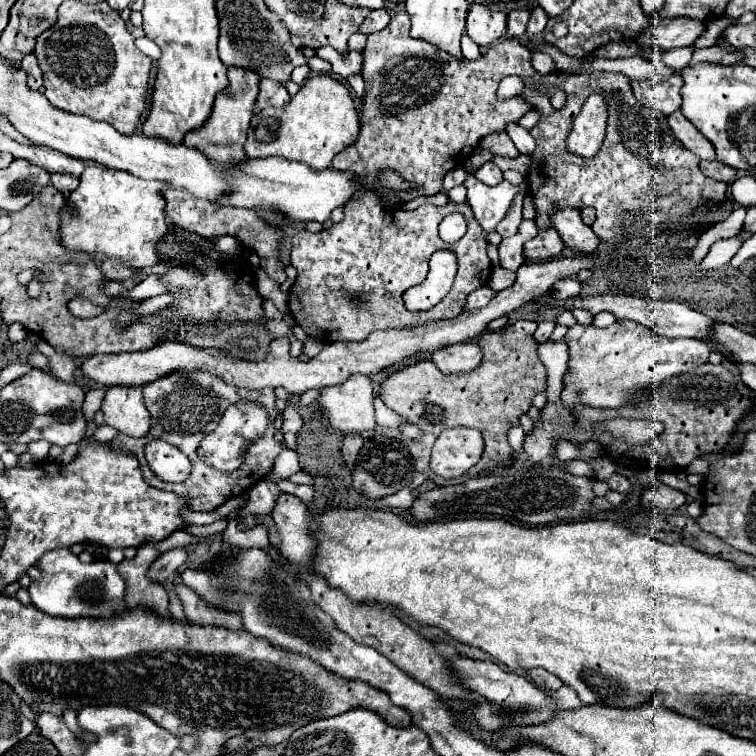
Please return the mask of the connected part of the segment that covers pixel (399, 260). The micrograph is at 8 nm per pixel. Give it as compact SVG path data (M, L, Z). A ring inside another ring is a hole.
M371 190L355 192L345 208L345 218L339 224L323 228L317 234L299 230L293 236L291 264L297 270L297 280L289 290L289 312L305 334L319 342L359 342L375 330L419 328L437 320L457 318L463 312L467 294L485 286L491 276L491 260L487 256L483 228L473 218L467 204L425 204L411 212L387 210L381 206L379 196ZM451 212L461 212L467 220L467 232L455 244L443 242L437 234L439 222ZM441 248L453 250L459 256L459 272L449 294L431 310L405 310L403 292L427 278L429 258ZM353 298L361 298L365 306L353 306Z

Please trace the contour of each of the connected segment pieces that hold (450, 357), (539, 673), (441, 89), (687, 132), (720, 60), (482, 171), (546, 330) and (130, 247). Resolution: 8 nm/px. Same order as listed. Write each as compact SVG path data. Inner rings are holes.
M475 340L457 342L431 354L431 362L441 372L469 372L481 364L481 348Z
M533 668L533 670L529 670L529 678L533 680L533 684L535 684L537 688L541 688L541 690L545 690L545 692L555 692L555 690L559 690L559 688L563 686L563 682L561 682L557 676L553 676L551 672L547 672L547 670L543 670L543 668Z
M397 12L385 30L373 32L367 38L367 46L363 50L363 80L365 80L365 100L363 100L363 116L361 130L355 144L345 148L333 158L333 170L351 172L363 184L373 186L377 176L389 168L399 172L405 182L411 182L413 188L401 192L401 200L413 200L417 196L439 194L443 186L443 178L449 170L465 164L467 158L477 150L481 140L493 132L503 132L509 122L517 122L523 114L533 110L533 106L525 98L497 98L499 82L505 76L517 74L523 78L531 78L537 70L531 64L533 52L523 46L517 38L505 38L499 44L487 48L487 52L471 62L459 60L457 56L449 56L449 52L439 50L421 38L409 36L411 18L407 12Z
M681 110L667 116L667 124L677 136L677 140L691 152L695 152L701 160L715 160L715 148L707 142L707 138L681 114Z
M711 46L711 48L695 50L695 52L693 52L693 58L691 58L691 62L689 62L689 66L701 64L701 62L711 62L711 64L735 64L735 62L739 62L739 56L741 56L739 50L733 52L733 54L729 54L729 52L723 52L723 48Z
M485 162L481 168L477 168L477 172L473 172L473 176L475 176L477 180L489 184L489 186L495 186L495 184L499 184L499 182L503 180L501 170L499 170L493 162Z
M541 322L541 324L537 326L537 330L535 330L533 338L535 338L539 344L547 342L547 340L549 340L549 336L551 336L551 332L553 332L553 328L555 328L555 322Z
M87 166L85 172L79 178L77 190L71 192L67 198L63 212L61 212L61 242L65 248L71 250L85 250L91 254L91 258L101 264L105 258L117 256L123 258L127 266L133 268L151 268L159 264L159 244L167 236L167 222L165 222L165 204L167 200L163 198L161 190L169 188L165 182L147 182L143 178L133 176L131 172L125 170L115 170L109 166Z

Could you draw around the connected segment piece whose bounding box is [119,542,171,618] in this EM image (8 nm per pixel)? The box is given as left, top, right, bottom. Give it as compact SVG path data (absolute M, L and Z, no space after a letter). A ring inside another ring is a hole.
M147 542L137 548L133 560L123 560L119 564L119 572L127 576L127 604L129 608L143 606L157 614L159 618L171 618L169 612L169 596L161 584L155 584L147 578L147 570L157 560L159 550L155 542Z

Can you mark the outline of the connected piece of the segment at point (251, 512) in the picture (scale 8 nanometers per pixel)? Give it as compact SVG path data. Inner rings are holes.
M265 480L251 486L249 488L249 500L237 514L239 524L245 528L253 528L255 516L269 516L275 508L275 502L277 502L277 494Z

